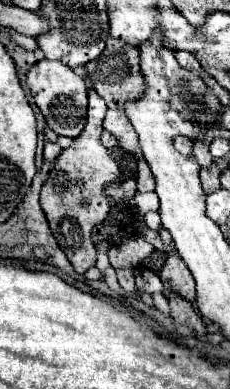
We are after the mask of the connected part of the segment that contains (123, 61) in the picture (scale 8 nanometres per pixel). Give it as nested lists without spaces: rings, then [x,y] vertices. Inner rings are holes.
[[[108,37],[102,55],[96,61],[90,61],[86,65],[86,69],[88,69],[90,81],[94,83],[96,93],[108,103],[104,129],[110,131],[116,137],[118,147],[122,147],[126,153],[142,155],[142,149],[140,149],[140,143],[138,143],[138,135],[136,135],[136,131],[134,131],[134,127],[128,121],[126,111],[124,111],[128,101],[142,99],[142,95],[146,91],[146,81],[144,81],[144,75],[142,75],[142,69],[140,69],[140,51],[138,51],[138,47],[132,47],[132,45],[122,43],[122,41],[114,39],[114,37]]]

